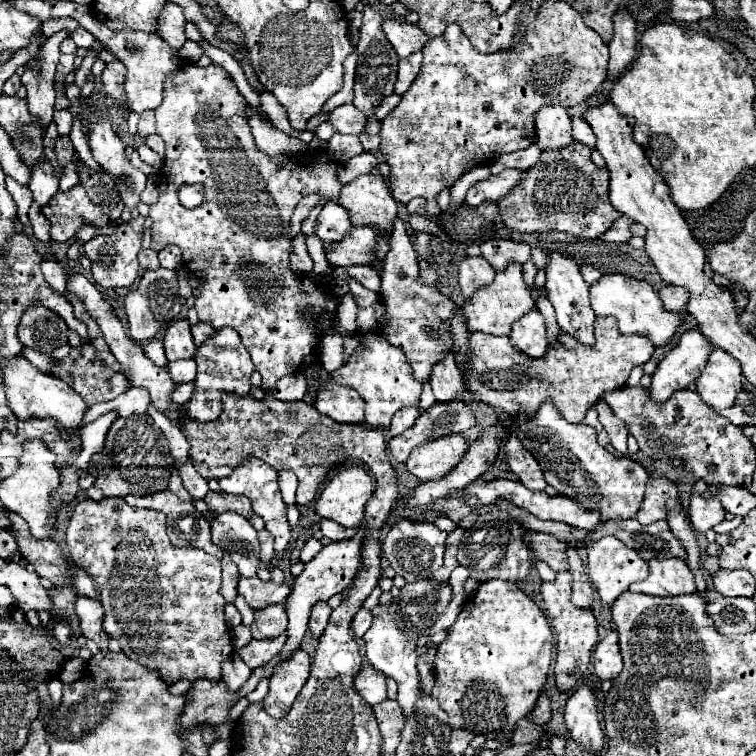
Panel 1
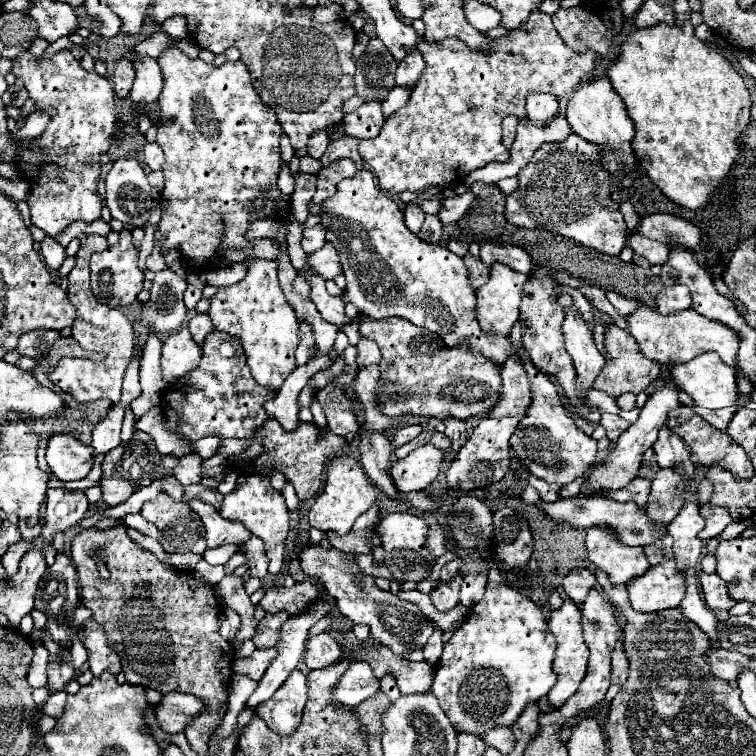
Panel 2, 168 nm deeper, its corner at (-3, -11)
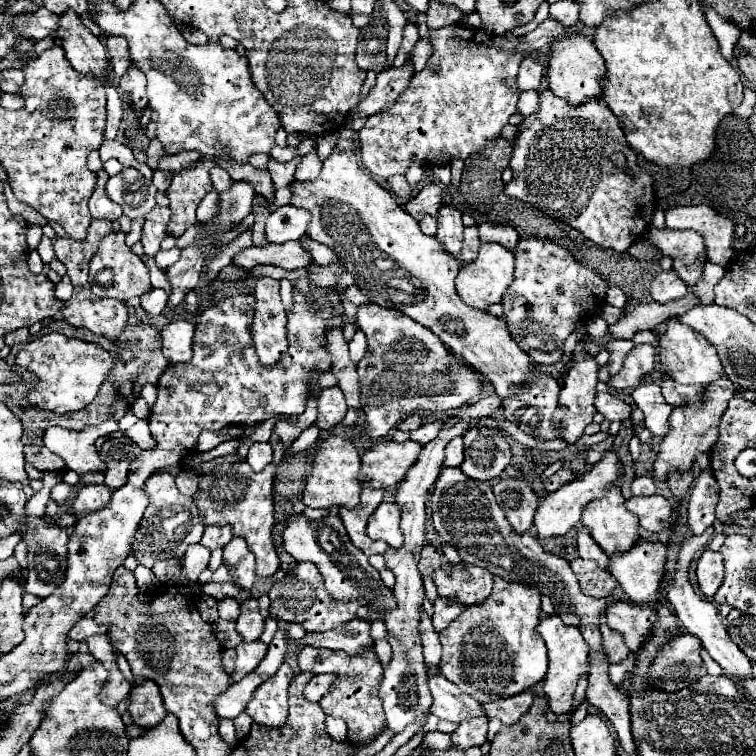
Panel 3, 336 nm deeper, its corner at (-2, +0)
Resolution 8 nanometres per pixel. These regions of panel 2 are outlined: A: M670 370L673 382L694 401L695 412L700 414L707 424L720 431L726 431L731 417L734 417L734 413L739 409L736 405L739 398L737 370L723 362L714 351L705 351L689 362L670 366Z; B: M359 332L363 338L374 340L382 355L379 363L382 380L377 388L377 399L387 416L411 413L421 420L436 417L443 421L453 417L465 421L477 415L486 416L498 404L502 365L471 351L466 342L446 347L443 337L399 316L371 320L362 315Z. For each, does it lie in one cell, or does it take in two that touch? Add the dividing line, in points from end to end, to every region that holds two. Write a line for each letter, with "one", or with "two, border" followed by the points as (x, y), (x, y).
A: two, border (694, 405), (707, 409), (719, 409), (735, 405)
B: one

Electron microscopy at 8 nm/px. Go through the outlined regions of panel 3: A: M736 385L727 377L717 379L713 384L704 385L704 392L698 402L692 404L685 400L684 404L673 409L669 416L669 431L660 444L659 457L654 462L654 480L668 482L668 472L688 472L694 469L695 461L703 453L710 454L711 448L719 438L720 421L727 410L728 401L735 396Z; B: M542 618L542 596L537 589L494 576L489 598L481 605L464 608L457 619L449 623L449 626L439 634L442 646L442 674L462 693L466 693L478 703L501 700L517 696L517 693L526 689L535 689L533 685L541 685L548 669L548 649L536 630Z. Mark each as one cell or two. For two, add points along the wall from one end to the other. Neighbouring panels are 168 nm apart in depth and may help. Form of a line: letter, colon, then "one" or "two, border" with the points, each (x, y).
A: one
B: one

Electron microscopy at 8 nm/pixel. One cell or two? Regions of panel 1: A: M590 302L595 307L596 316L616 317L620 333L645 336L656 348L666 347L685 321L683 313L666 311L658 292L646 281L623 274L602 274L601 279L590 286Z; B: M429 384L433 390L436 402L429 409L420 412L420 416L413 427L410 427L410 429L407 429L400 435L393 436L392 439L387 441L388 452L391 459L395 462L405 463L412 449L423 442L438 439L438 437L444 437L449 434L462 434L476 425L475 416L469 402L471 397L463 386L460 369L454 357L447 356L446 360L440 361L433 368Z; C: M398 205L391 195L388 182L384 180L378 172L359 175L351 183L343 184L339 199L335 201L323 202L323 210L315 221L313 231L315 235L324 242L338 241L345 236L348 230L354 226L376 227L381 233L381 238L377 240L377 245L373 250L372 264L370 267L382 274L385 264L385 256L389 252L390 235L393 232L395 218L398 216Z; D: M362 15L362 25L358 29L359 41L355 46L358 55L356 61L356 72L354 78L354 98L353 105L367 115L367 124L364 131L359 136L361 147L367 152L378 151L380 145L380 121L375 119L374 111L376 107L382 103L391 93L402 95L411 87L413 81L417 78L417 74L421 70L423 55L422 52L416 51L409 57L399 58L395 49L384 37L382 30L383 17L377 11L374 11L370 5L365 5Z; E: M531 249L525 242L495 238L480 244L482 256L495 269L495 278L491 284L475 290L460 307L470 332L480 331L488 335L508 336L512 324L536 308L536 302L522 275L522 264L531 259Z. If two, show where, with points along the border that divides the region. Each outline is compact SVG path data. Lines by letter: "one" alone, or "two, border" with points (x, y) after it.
A: one
B: two, border (468, 401), (456, 399), (450, 400), (447, 403), (436, 402)
C: two, border (334, 201), (347, 211), (347, 218), (354, 225)
D: two, border (400, 58), (397, 61), (394, 91)
E: two, border (522, 263), (511, 260), (502, 270), (495, 272)

